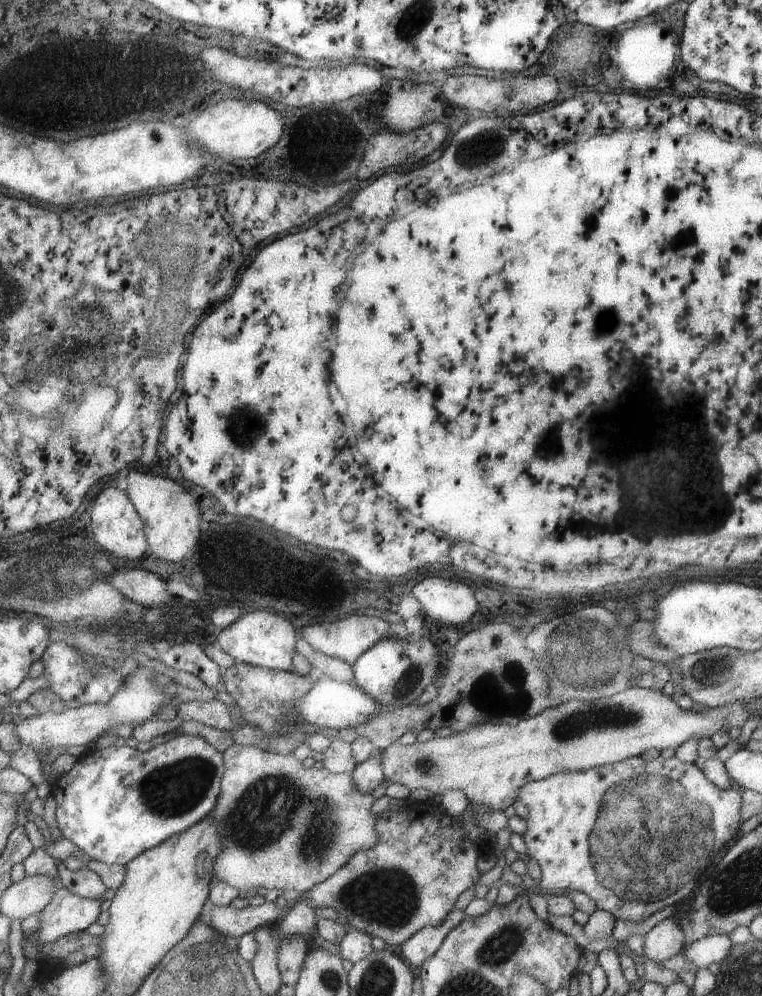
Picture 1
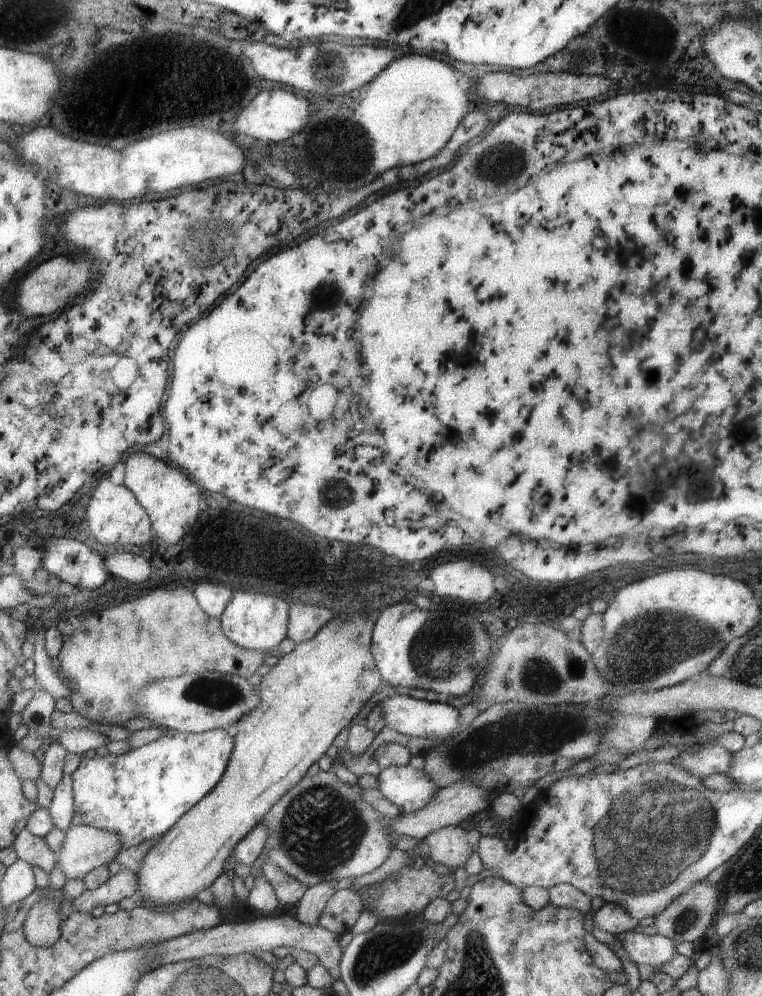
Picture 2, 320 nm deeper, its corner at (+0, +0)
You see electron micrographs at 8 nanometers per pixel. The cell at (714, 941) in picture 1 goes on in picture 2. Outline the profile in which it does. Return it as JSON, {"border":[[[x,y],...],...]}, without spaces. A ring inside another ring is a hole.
{"border":[[[625,931],[617,935],[621,946],[635,964],[660,968],[674,954],[675,943],[667,937],[653,932]]]}

